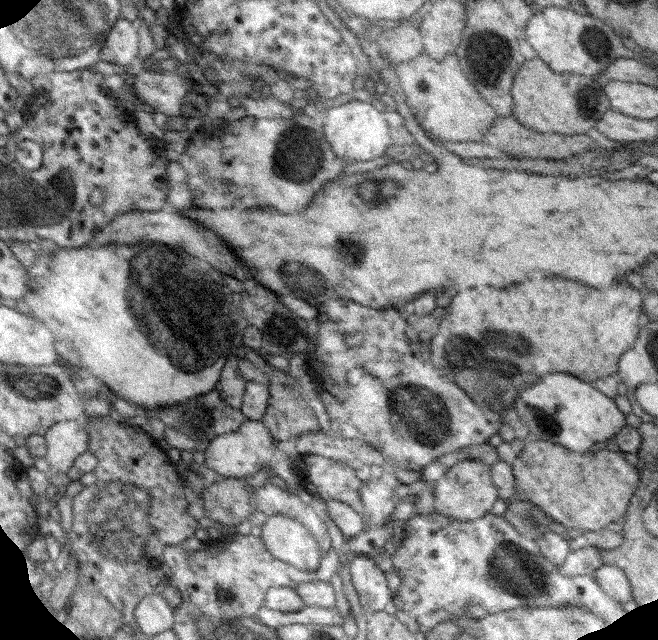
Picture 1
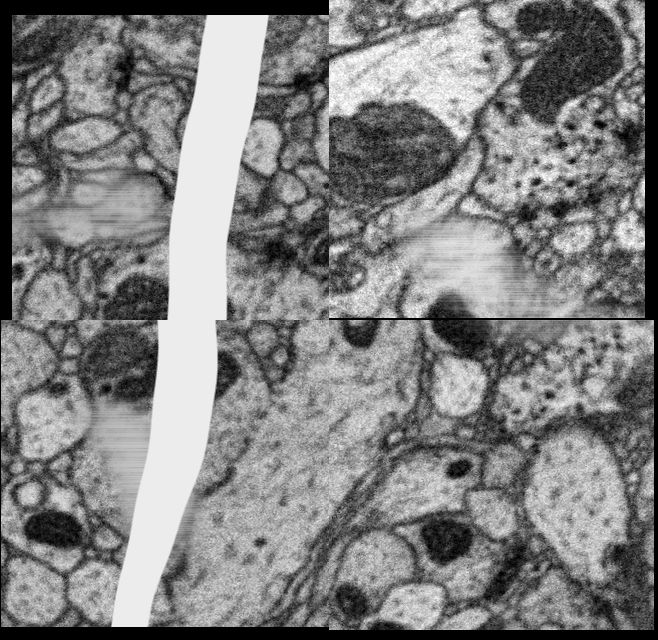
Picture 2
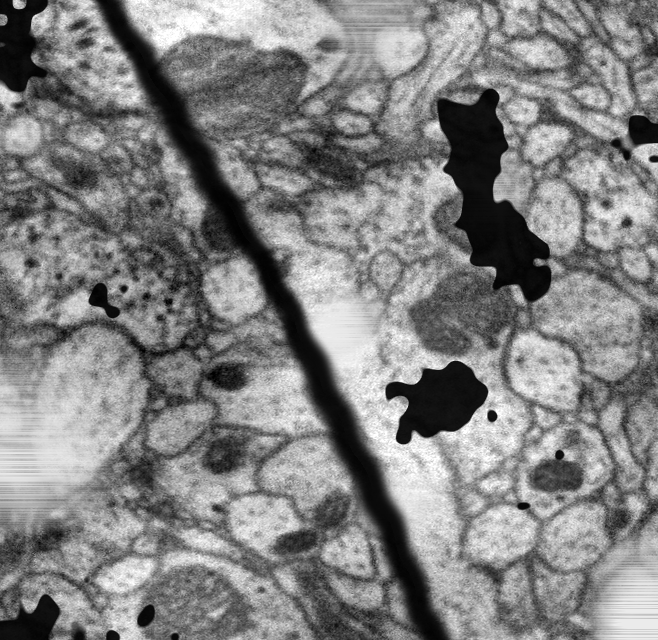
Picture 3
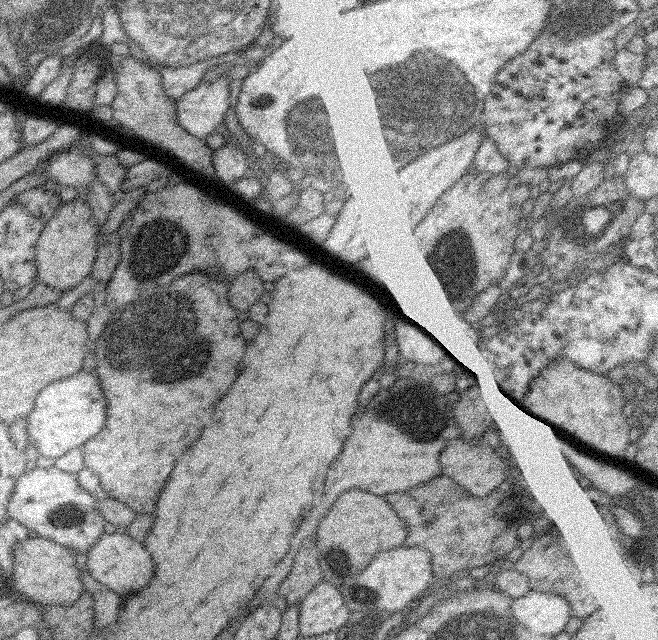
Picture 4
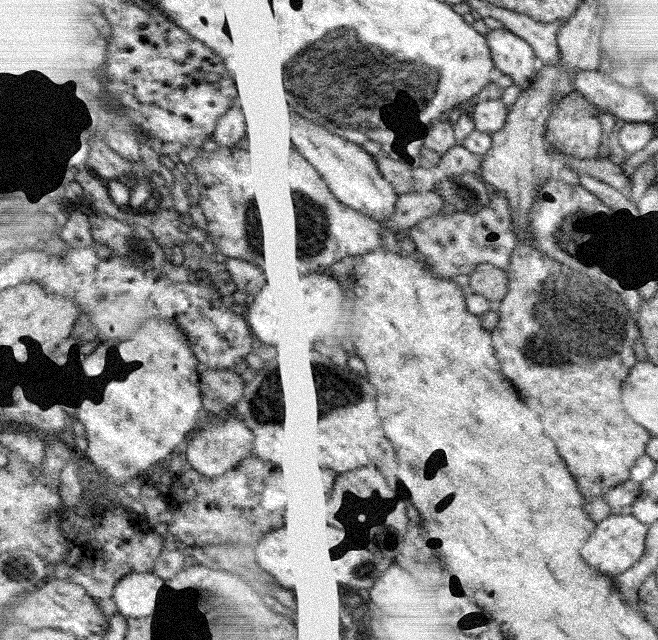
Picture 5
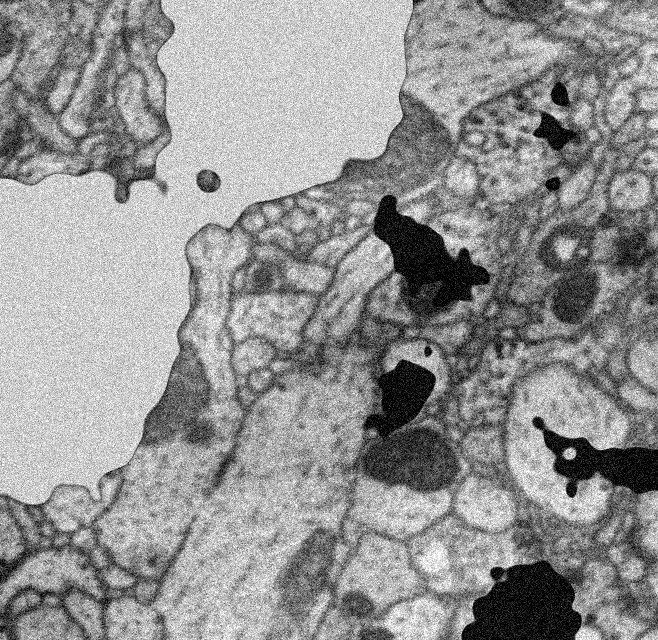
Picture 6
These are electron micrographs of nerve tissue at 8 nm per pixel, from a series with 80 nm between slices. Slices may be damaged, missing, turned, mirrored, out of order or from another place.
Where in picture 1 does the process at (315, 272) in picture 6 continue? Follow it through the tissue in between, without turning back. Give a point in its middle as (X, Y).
(250, 161)

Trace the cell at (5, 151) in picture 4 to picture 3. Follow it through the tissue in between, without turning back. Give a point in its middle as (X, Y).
(609, 70)

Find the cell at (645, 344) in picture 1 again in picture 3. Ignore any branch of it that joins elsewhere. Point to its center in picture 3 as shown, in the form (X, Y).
(555, 473)

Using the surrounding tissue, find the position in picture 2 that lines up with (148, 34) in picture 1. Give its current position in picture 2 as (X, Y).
(629, 267)

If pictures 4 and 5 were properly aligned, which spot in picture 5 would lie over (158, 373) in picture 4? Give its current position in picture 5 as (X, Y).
(570, 360)

